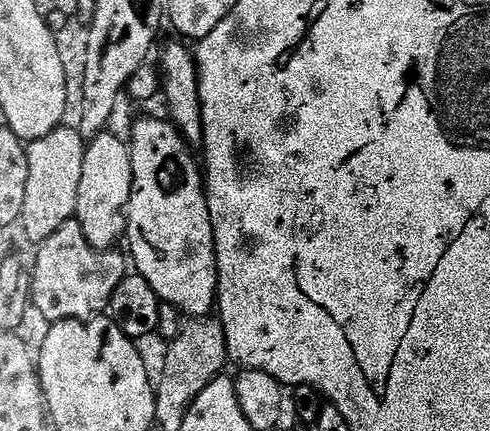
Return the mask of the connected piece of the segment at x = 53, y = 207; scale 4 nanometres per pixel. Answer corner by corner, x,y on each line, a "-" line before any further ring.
59,126
52,134
44,134
44,138
29,141
25,145
28,156
29,179
28,190
25,191
23,214
20,228
33,242
46,240
64,222
75,219
76,194
80,190
80,170
84,162
87,141
83,140
76,129

